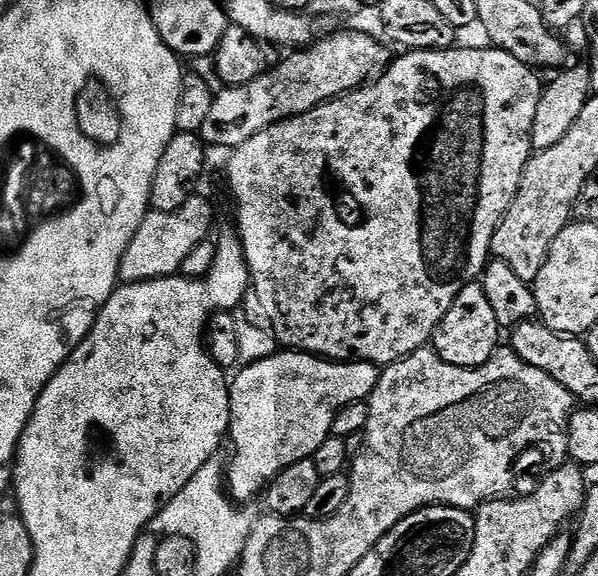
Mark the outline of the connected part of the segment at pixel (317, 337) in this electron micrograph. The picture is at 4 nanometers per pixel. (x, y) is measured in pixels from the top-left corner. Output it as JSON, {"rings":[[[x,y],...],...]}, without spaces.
{"rings":[[[493,47],[485,48],[411,49],[403,52],[401,54],[403,57],[398,57],[395,61],[393,58],[377,76],[367,81],[365,85],[360,85],[357,89],[350,90],[350,92],[343,94],[342,97],[333,97],[330,101],[323,102],[322,105],[318,105],[307,113],[301,113],[295,117],[278,121],[272,127],[268,127],[264,131],[252,135],[252,139],[248,139],[243,145],[234,146],[232,152],[229,154],[229,157],[231,156],[230,162],[226,165],[226,181],[230,184],[230,193],[234,196],[235,207],[238,208],[238,226],[236,226],[236,232],[242,241],[244,255],[248,263],[252,297],[254,293],[259,307],[266,312],[267,319],[271,321],[269,324],[272,326],[274,336],[278,339],[279,346],[285,347],[290,351],[312,353],[331,361],[345,362],[349,355],[351,358],[360,361],[370,361],[373,365],[379,367],[391,365],[408,355],[412,355],[418,349],[427,348],[433,342],[434,333],[440,327],[444,315],[448,315],[452,303],[456,303],[456,295],[460,295],[460,291],[464,291],[466,285],[477,282],[481,278],[492,257],[490,252],[492,235],[496,235],[496,227],[504,219],[508,207],[516,199],[516,191],[520,187],[522,172],[526,164],[530,162],[532,156],[532,146],[530,144],[532,123],[536,119],[536,107],[540,107],[540,99],[542,98],[542,90],[544,88],[544,81],[538,78],[541,76],[531,66],[520,63],[520,59],[516,59],[516,55],[508,55],[508,51],[504,51],[503,49],[495,49]]]}

